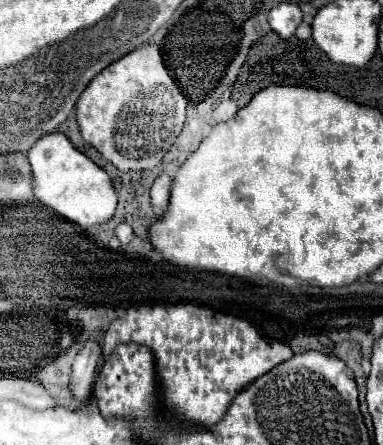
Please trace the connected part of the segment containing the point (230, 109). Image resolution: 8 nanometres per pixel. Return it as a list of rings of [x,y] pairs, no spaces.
[[[228,102],[228,104],[220,104],[216,110],[214,110],[214,118],[216,122],[224,122],[224,120],[230,120],[234,114],[236,114],[236,104],[234,102]]]

